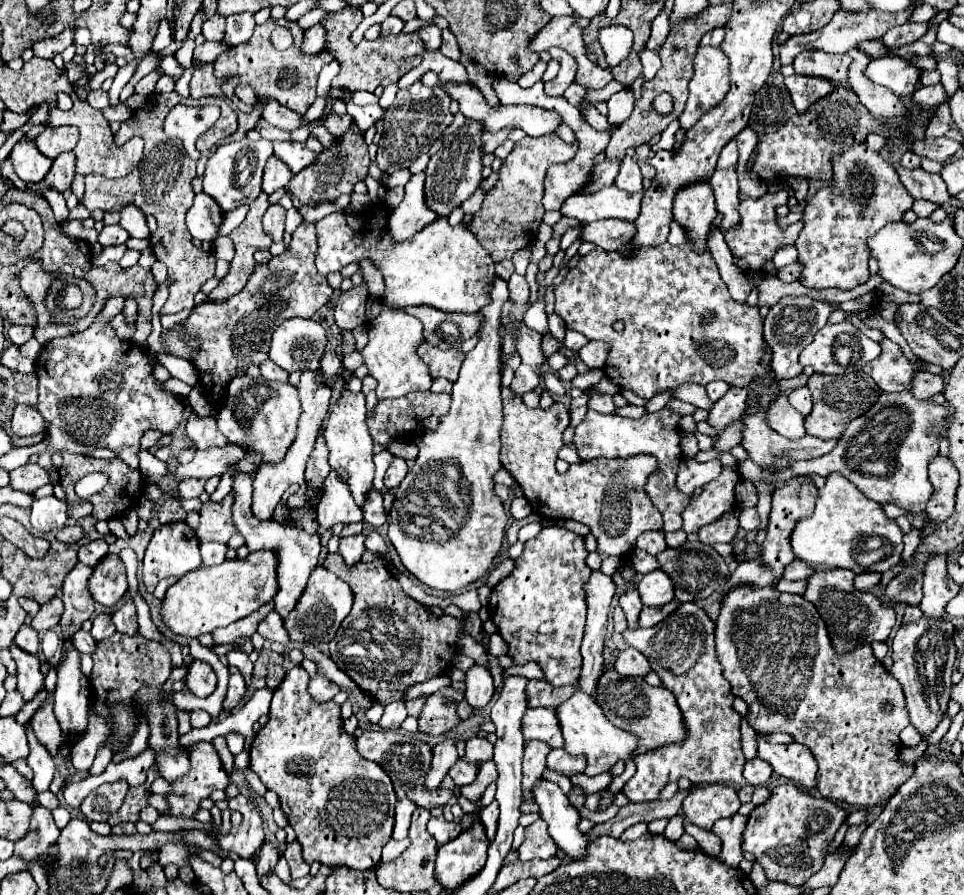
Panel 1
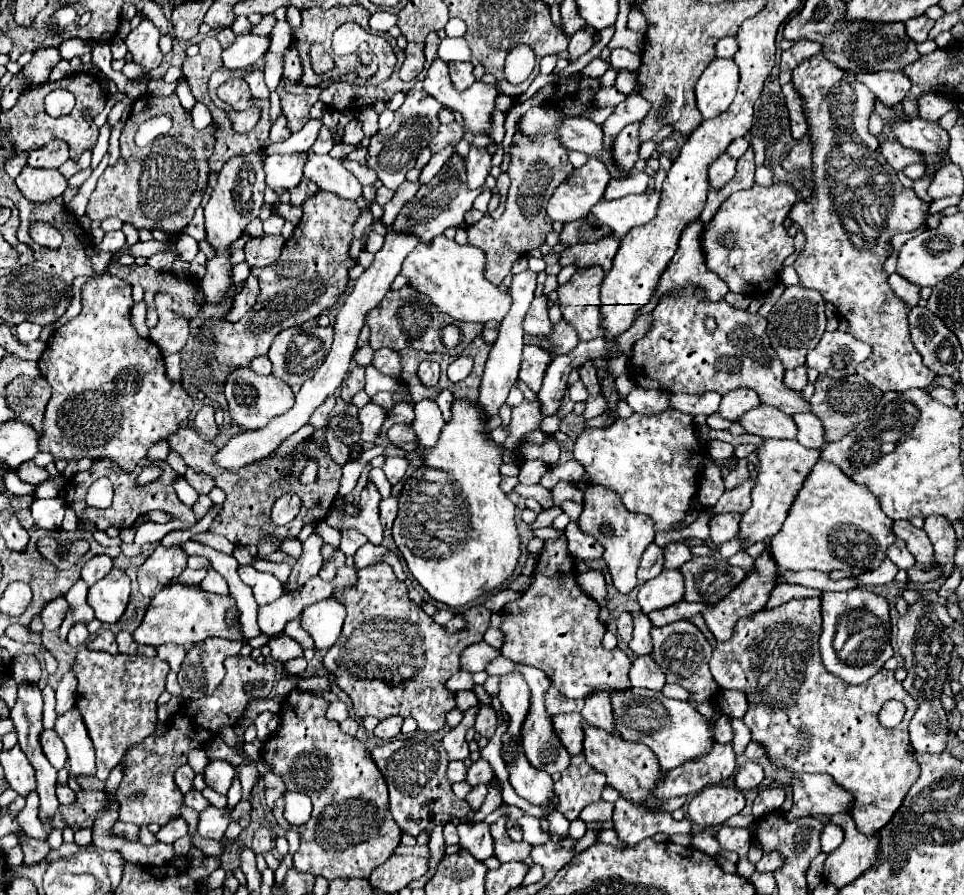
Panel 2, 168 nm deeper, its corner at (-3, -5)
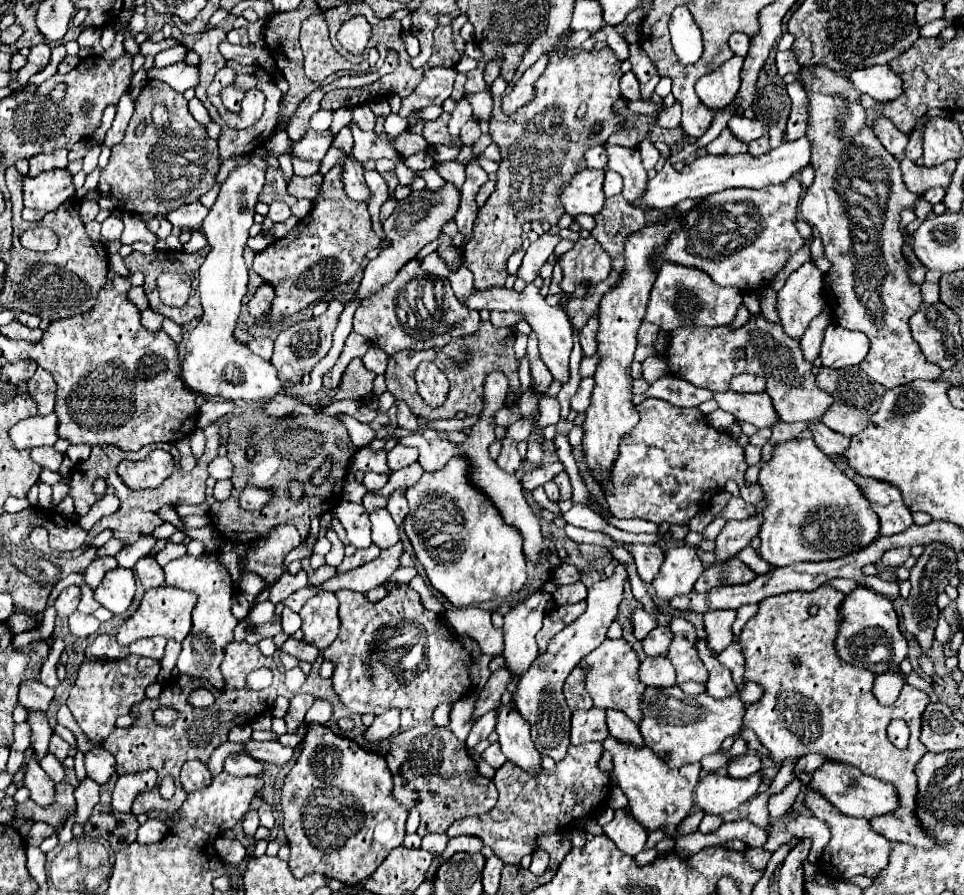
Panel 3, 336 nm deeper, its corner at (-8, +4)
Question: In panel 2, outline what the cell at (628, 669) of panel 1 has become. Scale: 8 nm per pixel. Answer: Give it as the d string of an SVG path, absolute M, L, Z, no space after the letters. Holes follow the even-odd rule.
M643 655L633 661L629 679L633 687L645 687L645 689L655 689L655 691L661 691L661 687L665 685L665 675L659 669L659 665L651 659L651 655Z

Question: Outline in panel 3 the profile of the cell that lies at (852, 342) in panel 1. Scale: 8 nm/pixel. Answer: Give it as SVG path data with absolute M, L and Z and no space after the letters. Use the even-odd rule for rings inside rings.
M830 324L824 332L820 360L828 368L844 368L860 364L868 354L868 338L860 332L846 330L838 324Z

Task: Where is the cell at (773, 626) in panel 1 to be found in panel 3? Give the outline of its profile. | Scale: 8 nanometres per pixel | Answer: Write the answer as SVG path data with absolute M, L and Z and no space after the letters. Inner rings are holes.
M820 586L814 592L786 592L778 596L768 596L758 604L758 612L746 622L742 634L740 634L740 646L746 656L746 672L744 678L750 682L758 682L764 686L766 694L746 706L746 716L744 716L744 726L754 730L754 734L760 738L760 742L770 750L772 760L780 764L786 758L800 758L810 752L822 754L828 760L834 762L844 762L850 766L860 768L864 774L880 778L884 782L892 782L896 790L900 790L900 810L896 814L872 818L870 824L872 828L888 838L890 842L906 842L910 846L918 848L932 848L936 846L936 840L920 826L920 820L916 816L916 774L914 766L916 762L928 752L924 750L924 744L920 742L920 728L922 728L922 712L926 710L930 698L926 692L904 684L898 700L892 706L880 706L878 700L872 694L872 682L874 674L862 666L854 666L844 662L838 652L836 652L836 638L838 638L838 628L840 622L844 620L840 614L844 594L834 590L832 586ZM818 604L818 614L810 616L808 606ZM778 634L778 640L776 640ZM792 658L798 658L798 666L792 664ZM892 718L902 718L908 722L910 728L910 744L904 750L898 750L886 734L886 728Z

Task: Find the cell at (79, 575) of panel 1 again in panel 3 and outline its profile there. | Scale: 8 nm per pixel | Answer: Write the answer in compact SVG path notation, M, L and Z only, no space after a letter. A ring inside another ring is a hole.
M82 584L80 588L82 588L82 600L80 600L78 610L80 610L80 612L84 612L84 614L92 614L94 610L98 610L98 608L100 608L100 604L94 600L94 592L92 592L86 584Z

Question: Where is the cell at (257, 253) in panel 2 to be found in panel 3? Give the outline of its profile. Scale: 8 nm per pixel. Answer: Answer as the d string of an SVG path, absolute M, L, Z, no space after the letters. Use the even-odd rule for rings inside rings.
M291 215L286 221L282 223L274 224L272 224L272 222L266 218L266 220L264 220L264 224L262 224L262 228L264 228L264 230L272 230L276 238L284 238L284 236L286 236L286 234L288 234L288 232L290 232L292 228L298 224L298 222L300 222L300 219L294 215Z

